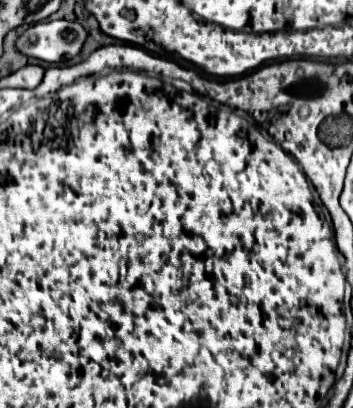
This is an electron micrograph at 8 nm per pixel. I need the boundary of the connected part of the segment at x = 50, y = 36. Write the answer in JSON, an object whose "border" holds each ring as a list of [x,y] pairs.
{"border":[[[38,22],[18,38],[16,46],[26,56],[34,56],[44,62],[64,62],[82,50],[86,36],[88,32],[78,22]]]}

